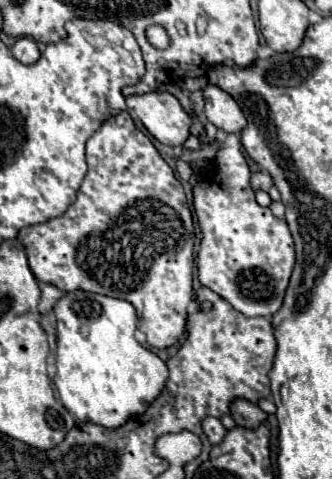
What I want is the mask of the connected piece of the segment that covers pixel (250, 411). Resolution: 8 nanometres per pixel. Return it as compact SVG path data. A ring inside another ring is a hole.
M234 401L230 411L232 411L232 419L236 421L238 427L244 425L246 429L256 429L258 425L262 425L266 421L266 413L250 401Z

